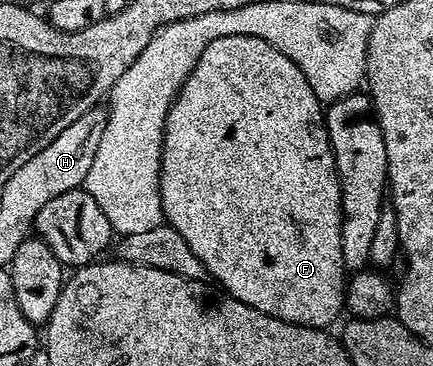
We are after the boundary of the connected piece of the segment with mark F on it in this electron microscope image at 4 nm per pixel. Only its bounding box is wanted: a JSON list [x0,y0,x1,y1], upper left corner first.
[160,34,348,329]

